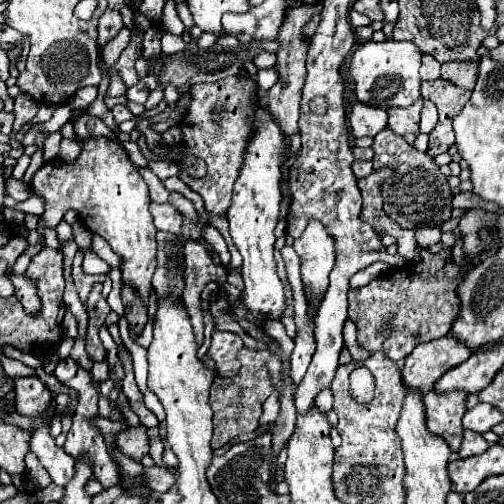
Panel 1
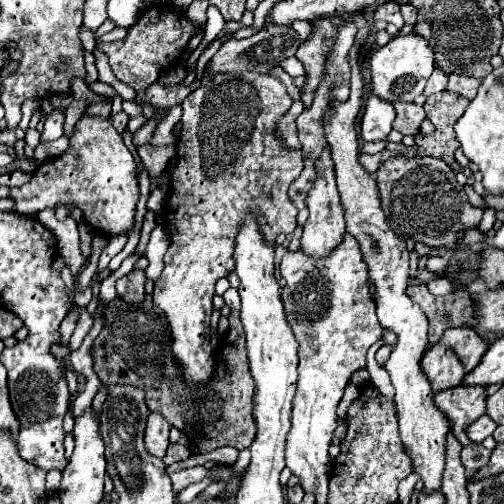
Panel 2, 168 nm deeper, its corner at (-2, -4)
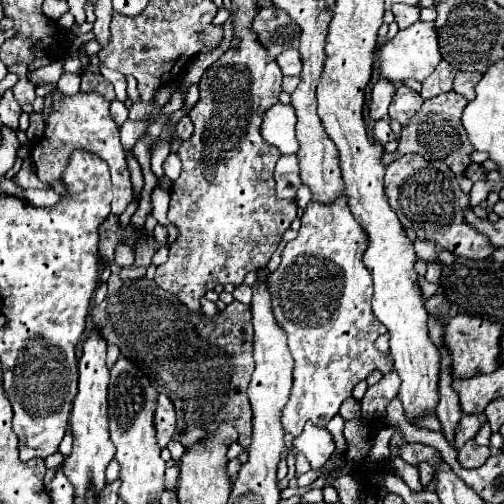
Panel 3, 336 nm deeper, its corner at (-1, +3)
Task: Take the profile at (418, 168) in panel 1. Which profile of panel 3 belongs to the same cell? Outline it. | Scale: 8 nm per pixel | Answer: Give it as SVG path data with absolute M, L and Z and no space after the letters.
M404 155L386 167L384 189L390 207L402 225L414 229L418 237L430 239L442 249L466 259L488 259L496 251L496 247L484 235L474 231L464 221L468 195L458 189L456 177L444 161L426 161L420 155Z

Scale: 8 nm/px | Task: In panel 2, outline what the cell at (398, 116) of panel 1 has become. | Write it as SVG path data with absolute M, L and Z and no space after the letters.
M397 102L393 104L395 106L395 112L397 112L397 118L393 122L393 130L401 132L401 134L411 134L411 136L417 136L419 134L419 124L421 120L425 118L425 110L423 106L415 104L415 102Z

